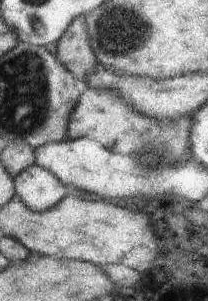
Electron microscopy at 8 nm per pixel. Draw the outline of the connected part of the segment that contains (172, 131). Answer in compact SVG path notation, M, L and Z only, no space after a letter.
M82 86L80 93L79 100L68 118L68 139L95 140L104 148L110 149L110 152L154 152L154 156L166 156L166 160L172 163L174 160L184 163L191 159L190 133L186 128L182 128L183 118L154 120L142 116L128 102L124 102L118 94L110 90Z

